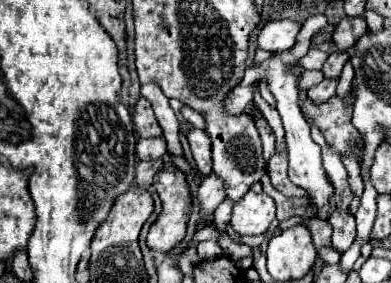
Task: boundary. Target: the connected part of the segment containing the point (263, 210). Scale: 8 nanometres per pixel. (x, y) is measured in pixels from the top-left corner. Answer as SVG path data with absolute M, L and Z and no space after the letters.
M247 192L241 202L233 206L231 226L241 236L253 236L253 234L265 234L269 224L275 220L275 202L265 192L255 194Z

